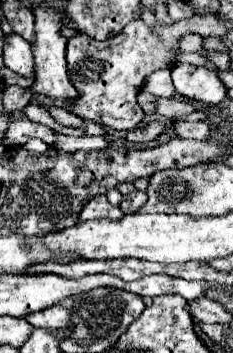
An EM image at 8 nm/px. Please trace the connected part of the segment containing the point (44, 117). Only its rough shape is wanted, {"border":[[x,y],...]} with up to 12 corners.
{"border":[[28,104],[22,114],[58,134],[82,136],[80,128],[60,126],[46,108]]}

